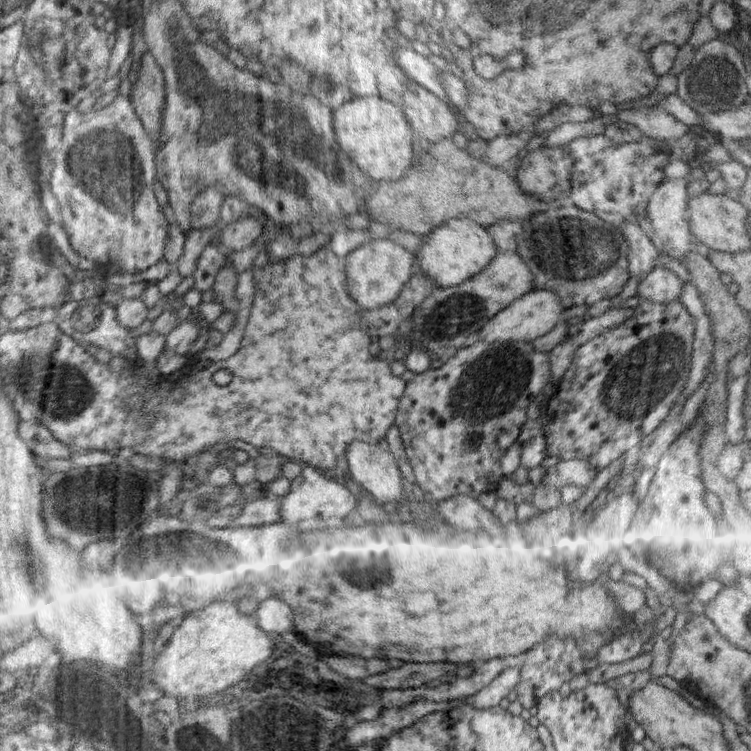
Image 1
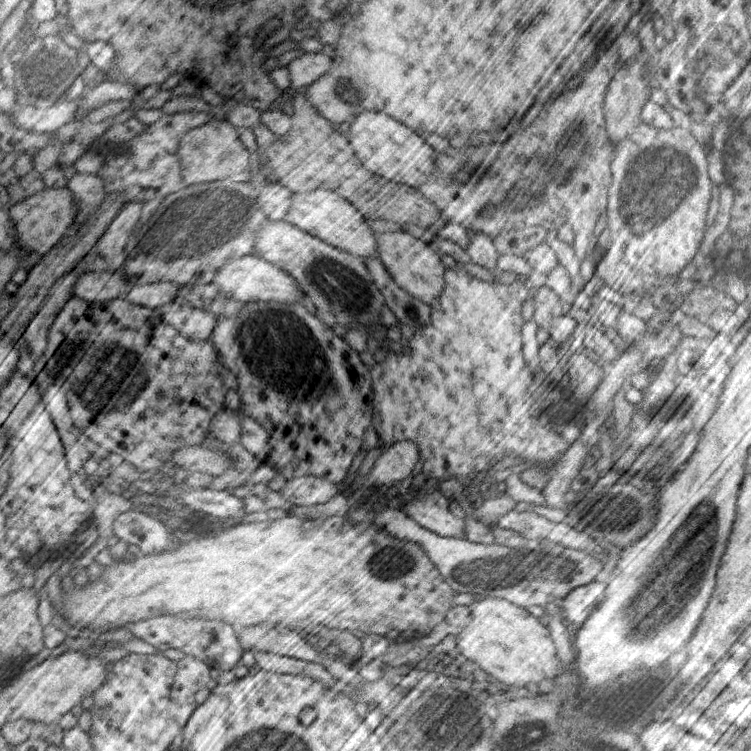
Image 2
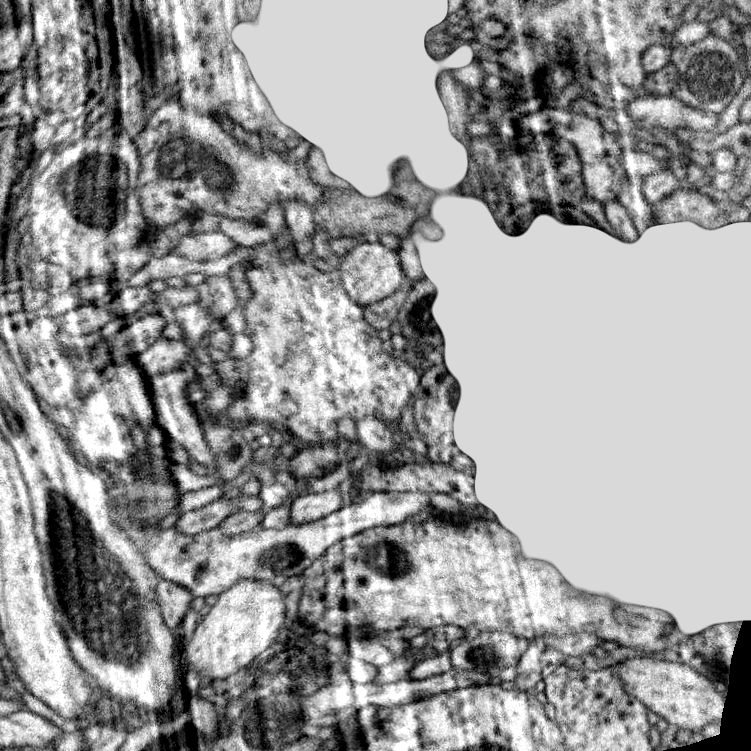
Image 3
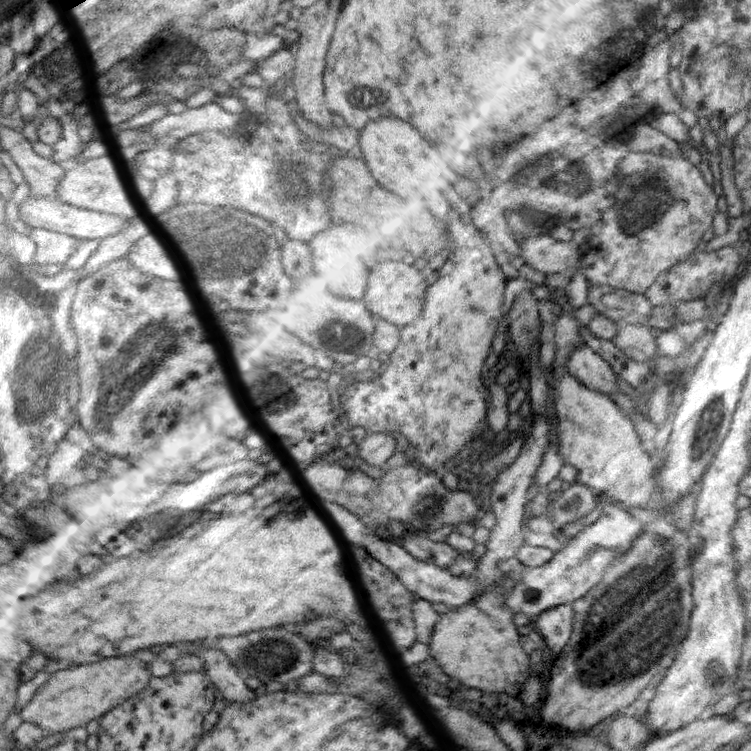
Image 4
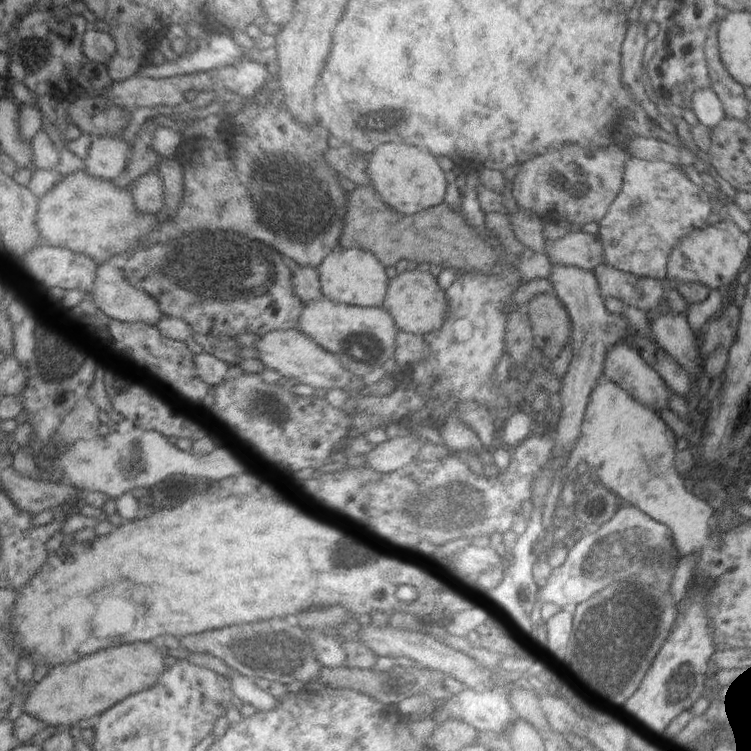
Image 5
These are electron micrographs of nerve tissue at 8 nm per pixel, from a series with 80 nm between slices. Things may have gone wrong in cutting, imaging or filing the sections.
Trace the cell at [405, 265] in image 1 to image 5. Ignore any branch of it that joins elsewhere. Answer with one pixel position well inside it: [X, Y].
[414, 298]

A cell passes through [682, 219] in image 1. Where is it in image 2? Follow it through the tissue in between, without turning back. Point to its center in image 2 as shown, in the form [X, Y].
[88, 189]

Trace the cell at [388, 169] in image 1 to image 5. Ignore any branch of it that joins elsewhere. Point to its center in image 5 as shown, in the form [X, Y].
[410, 180]

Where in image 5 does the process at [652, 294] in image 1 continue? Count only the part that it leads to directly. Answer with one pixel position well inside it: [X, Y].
[120, 302]

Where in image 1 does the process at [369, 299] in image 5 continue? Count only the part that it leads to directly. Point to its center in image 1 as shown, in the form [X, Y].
[460, 250]

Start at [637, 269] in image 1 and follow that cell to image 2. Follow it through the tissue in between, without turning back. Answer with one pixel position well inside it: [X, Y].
[114, 239]

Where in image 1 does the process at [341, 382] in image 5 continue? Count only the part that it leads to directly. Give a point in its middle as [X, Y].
[536, 314]

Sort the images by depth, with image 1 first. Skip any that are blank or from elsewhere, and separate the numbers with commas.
1, 2, 3, 4, 5

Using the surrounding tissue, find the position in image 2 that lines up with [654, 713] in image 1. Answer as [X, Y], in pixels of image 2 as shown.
[55, 687]

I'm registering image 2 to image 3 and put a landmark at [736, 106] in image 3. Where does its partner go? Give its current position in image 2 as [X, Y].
[21, 103]

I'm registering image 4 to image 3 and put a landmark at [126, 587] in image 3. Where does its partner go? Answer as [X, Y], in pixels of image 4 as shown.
[610, 603]

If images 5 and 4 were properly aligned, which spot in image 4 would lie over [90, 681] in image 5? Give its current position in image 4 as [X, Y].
[93, 688]

